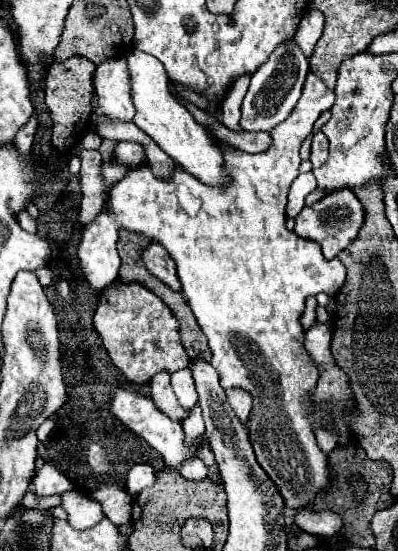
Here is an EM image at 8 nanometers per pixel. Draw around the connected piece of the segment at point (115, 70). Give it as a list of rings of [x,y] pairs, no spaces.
[[[111,58],[97,66],[93,78],[93,118],[107,116],[113,120],[133,120],[131,78],[125,58]]]

